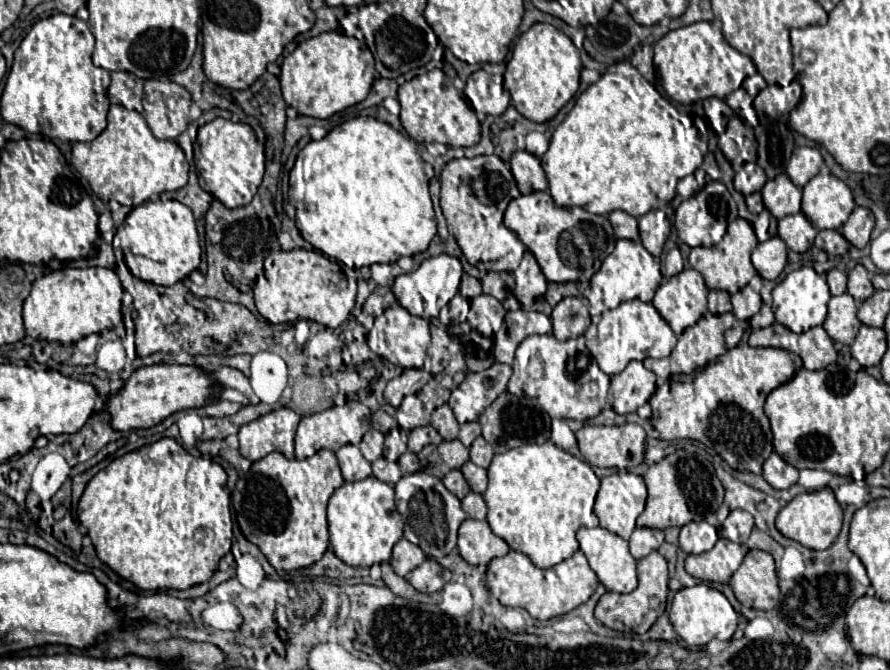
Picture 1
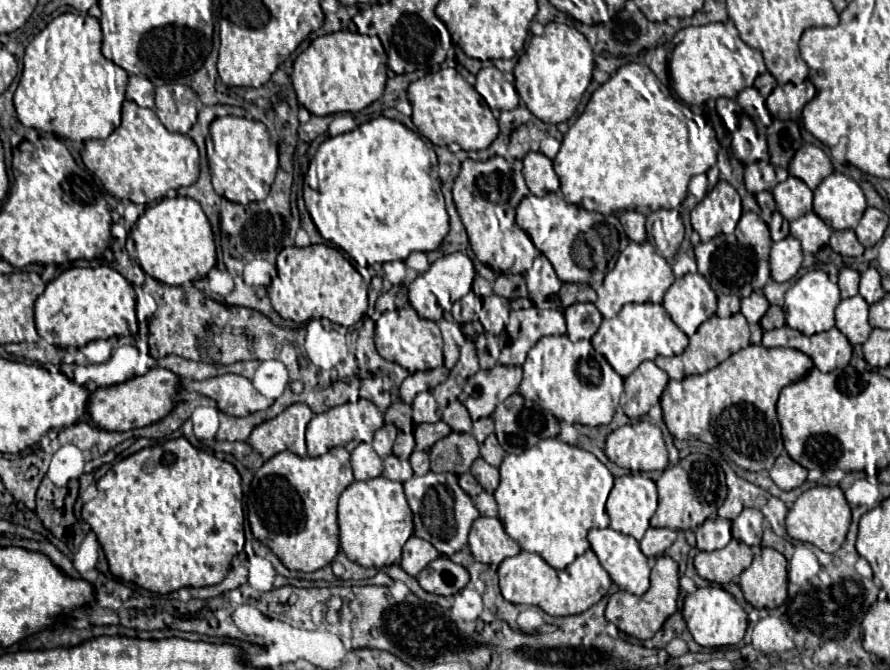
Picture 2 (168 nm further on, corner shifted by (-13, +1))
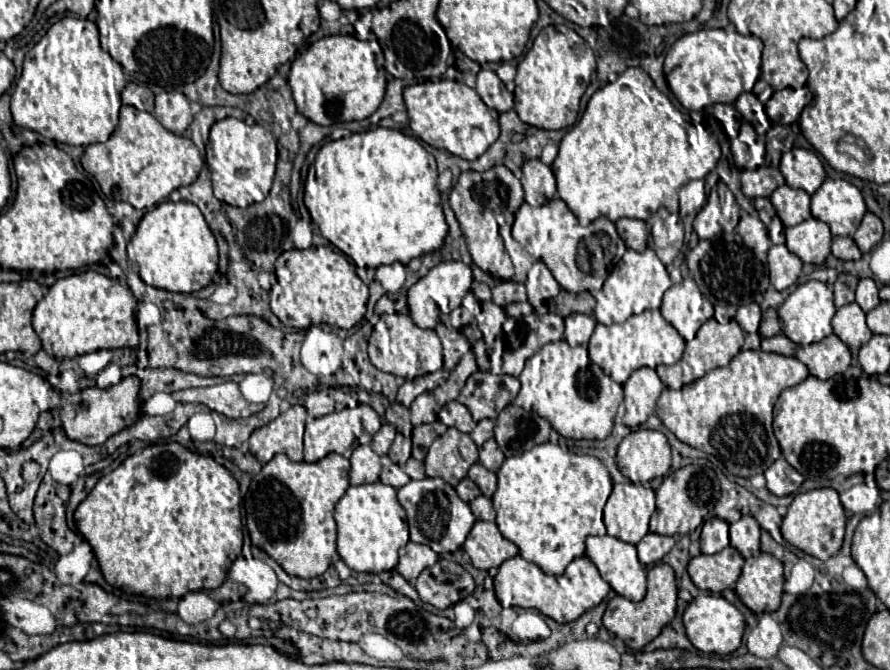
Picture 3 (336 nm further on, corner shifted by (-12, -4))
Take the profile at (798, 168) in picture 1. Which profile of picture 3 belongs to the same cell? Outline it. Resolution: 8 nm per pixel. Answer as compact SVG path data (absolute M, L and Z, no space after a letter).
M793 148L781 158L781 174L791 188L801 188L813 194L825 180L825 170L815 152L805 148Z

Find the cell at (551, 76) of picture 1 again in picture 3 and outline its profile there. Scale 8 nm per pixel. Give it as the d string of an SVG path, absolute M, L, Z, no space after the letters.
M547 26L535 38L531 50L517 64L515 76L515 112L535 128L561 130L571 126L579 114L579 100L595 72L595 54L591 46L567 26Z

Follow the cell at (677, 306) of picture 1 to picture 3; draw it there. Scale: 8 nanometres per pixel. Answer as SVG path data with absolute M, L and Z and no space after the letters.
M689 276L665 292L661 314L685 340L693 340L701 324L713 318L714 306Z

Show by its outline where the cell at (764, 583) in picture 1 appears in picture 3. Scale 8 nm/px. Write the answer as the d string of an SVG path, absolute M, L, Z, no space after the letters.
M761 552L745 560L735 592L751 612L775 612L781 604L783 582L783 564L775 556Z

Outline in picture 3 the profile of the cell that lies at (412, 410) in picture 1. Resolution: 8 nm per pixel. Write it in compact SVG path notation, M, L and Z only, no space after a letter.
M425 392L425 394L421 394L413 400L409 410L411 410L411 424L419 426L419 424L425 424L425 422L435 422L441 406L437 404L437 400L433 398L431 392Z

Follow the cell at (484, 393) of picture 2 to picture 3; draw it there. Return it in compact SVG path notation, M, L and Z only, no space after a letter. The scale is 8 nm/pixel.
M475 372L469 376L459 394L459 402L469 408L475 422L483 418L497 418L499 412L515 400L519 380L515 376L495 376L491 372Z

